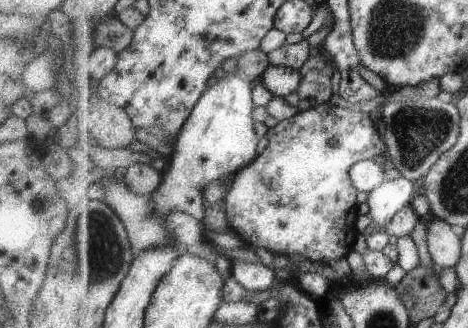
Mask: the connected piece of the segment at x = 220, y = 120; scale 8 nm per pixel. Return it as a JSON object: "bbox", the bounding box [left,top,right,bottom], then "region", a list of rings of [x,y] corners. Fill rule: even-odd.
{"bbox":[151,47,271,228],"region":[[[259,47],[257,50],[251,50],[243,56],[239,56],[239,58],[236,58],[236,62],[236,70],[228,72],[224,79],[219,79],[199,99],[190,118],[187,119],[178,135],[169,170],[162,174],[161,186],[151,194],[151,204],[153,204],[159,218],[165,219],[172,210],[178,210],[192,215],[201,226],[209,228],[207,222],[205,222],[205,207],[207,205],[203,196],[205,186],[211,181],[220,181],[223,176],[235,175],[236,172],[249,166],[257,158],[257,144],[259,144],[260,138],[257,138],[257,134],[253,130],[255,120],[251,116],[255,108],[255,105],[253,105],[253,87],[271,65],[269,53]]]}

